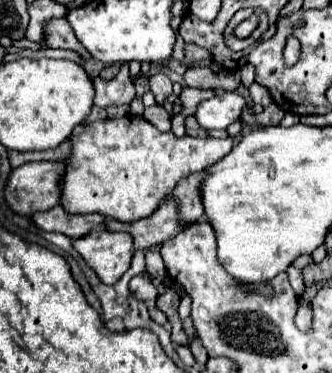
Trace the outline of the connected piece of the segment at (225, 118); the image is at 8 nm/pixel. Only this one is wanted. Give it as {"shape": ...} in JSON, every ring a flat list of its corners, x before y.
{"shape":[[216,90,216,96,210,100,204,100,198,110,196,118,206,128,228,128,232,122,236,122,246,106,246,98,238,92,226,92]]}

